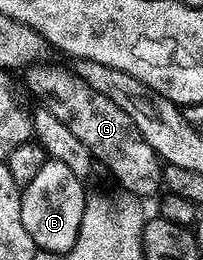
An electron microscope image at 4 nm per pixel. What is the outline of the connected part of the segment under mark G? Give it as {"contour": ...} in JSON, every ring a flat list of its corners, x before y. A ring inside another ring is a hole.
{"contour":[[44,62,32,66,26,69,25,76,36,92,45,99,43,101,50,102,51,113,61,118,61,122,65,122,65,126,69,126,69,130,73,130,73,134,77,134,77,138,81,138,81,142,89,146,92,157,98,163,100,160,119,179,121,187,128,188,135,196,151,196,155,191,160,191,163,188,164,165,153,146,145,142,141,130,133,126,133,118,129,118,129,114,125,114,121,106,109,102,109,98,93,98,91,88,85,86,85,82,81,82,81,78,77,78,70,67,57,68,50,64]]}

